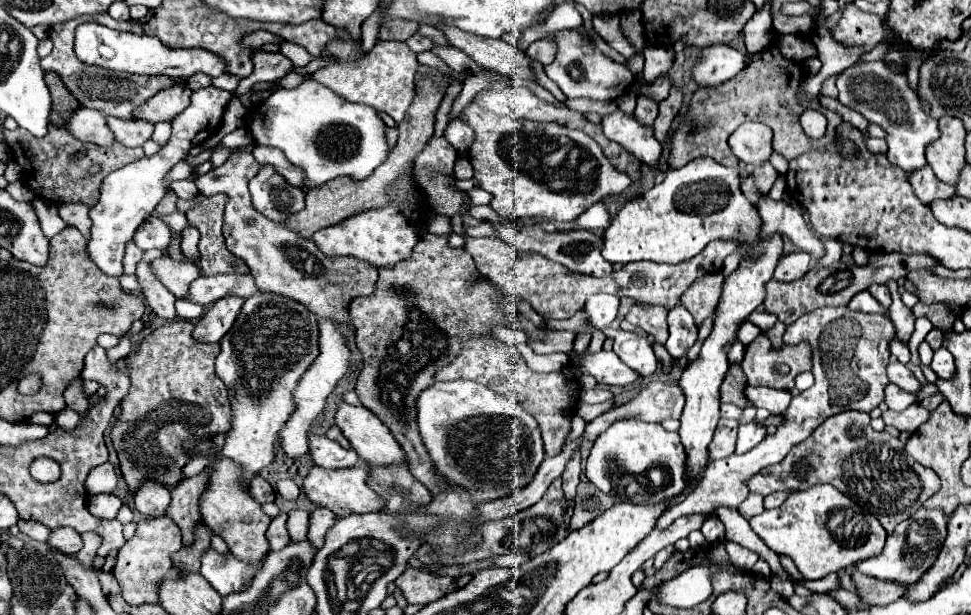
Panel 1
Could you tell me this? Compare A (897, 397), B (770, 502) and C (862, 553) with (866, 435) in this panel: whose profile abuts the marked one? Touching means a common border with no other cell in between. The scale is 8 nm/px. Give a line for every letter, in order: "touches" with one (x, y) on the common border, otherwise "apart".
A: apart
B: touches (777, 491)
C: touches (849, 497)

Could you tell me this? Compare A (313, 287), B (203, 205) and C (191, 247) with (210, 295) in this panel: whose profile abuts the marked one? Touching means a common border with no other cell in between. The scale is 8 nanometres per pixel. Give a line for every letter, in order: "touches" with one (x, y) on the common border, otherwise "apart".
A: touches (254, 281)
B: touches (224, 272)
C: apart

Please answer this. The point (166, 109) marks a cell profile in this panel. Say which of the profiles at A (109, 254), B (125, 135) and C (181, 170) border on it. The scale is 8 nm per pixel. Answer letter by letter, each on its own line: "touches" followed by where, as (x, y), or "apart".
A: touches (183, 108)
B: touches (144, 120)
C: apart

